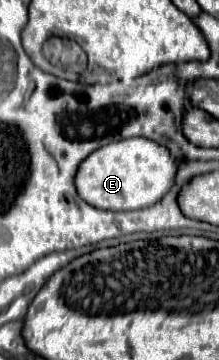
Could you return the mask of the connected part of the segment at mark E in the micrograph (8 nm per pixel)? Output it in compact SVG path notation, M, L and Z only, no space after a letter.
M131 137L93 151L79 165L75 185L79 197L97 209L138 210L159 203L159 199L169 193L169 189L175 185L177 169L179 163L165 145L145 137Z

